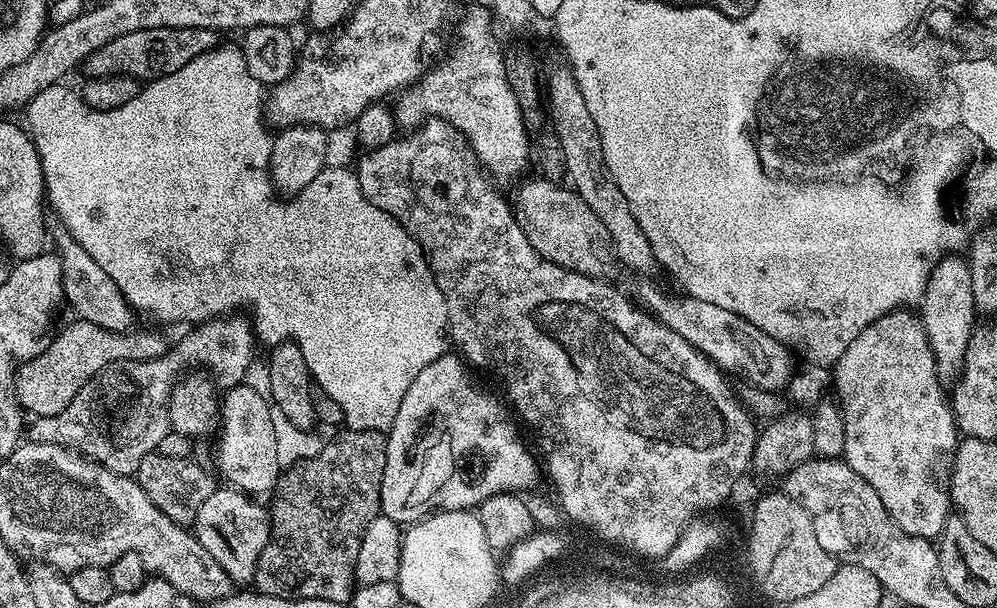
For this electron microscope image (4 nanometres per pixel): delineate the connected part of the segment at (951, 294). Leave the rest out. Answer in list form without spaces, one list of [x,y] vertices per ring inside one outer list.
[[[945,258],[938,261],[928,279],[928,288],[924,291],[924,299],[919,305],[918,315],[920,321],[924,323],[926,338],[936,359],[936,369],[941,381],[955,381],[964,362],[969,338],[977,323],[975,320],[978,318],[974,291],[971,290],[971,270],[967,259]]]

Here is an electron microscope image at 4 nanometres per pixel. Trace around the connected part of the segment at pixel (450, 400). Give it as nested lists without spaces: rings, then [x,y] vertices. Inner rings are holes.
[[[442,355],[434,362],[430,362],[430,366],[426,366],[426,370],[422,370],[422,374],[418,374],[418,378],[414,378],[414,382],[410,382],[410,390],[406,390],[406,394],[402,398],[402,406],[398,406],[398,414],[394,418],[392,427],[387,429],[386,432],[386,439],[388,442],[386,446],[386,470],[382,470],[382,486],[380,487],[380,512],[383,516],[390,518],[396,524],[401,526],[413,525],[416,521],[422,520],[429,514],[435,513],[437,510],[476,510],[479,509],[482,502],[486,502],[490,497],[497,496],[503,492],[515,492],[517,494],[527,493],[527,488],[534,487],[536,479],[538,479],[539,476],[541,479],[541,465],[538,463],[534,452],[534,457],[532,457],[531,450],[520,441],[520,432],[516,429],[517,421],[514,419],[509,405],[505,403],[499,395],[496,397],[494,393],[487,392],[484,388],[479,388],[479,386],[476,385],[475,378],[472,377],[471,374],[473,375],[469,365],[465,363],[459,355]]]

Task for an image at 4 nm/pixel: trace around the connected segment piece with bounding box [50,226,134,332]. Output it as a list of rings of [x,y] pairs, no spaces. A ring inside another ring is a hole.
[[[56,226],[53,232],[51,229],[50,236],[51,239],[52,236],[56,239],[57,249],[55,248],[55,251],[59,255],[60,265],[64,267],[62,270],[64,300],[76,311],[75,315],[79,319],[94,322],[94,326],[102,326],[111,332],[131,329],[134,309],[118,290],[114,278],[110,278],[110,274],[106,274],[106,270],[102,270],[102,266],[98,266],[98,262],[94,262],[94,258],[90,258],[90,254],[86,254],[86,250],[82,250],[80,243],[68,233],[67,228]]]

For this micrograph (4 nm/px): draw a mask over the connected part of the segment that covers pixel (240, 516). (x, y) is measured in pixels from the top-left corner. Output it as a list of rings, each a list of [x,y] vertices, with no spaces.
[[[218,486],[210,498],[198,509],[198,518],[194,525],[196,541],[230,574],[233,585],[248,586],[253,583],[258,566],[258,558],[268,544],[268,535],[272,529],[270,512],[259,504],[260,500],[238,488]]]

